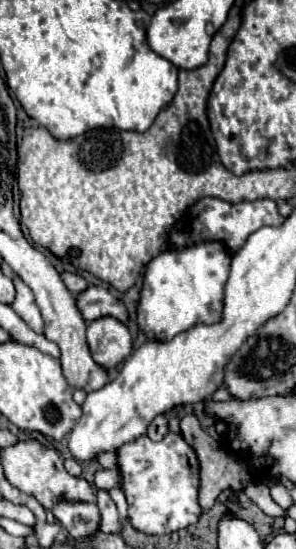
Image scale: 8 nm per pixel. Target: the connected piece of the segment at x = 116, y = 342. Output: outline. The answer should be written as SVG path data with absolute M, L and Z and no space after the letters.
M101 317L87 325L87 343L93 359L103 367L113 369L131 355L133 339L125 323L115 317Z

